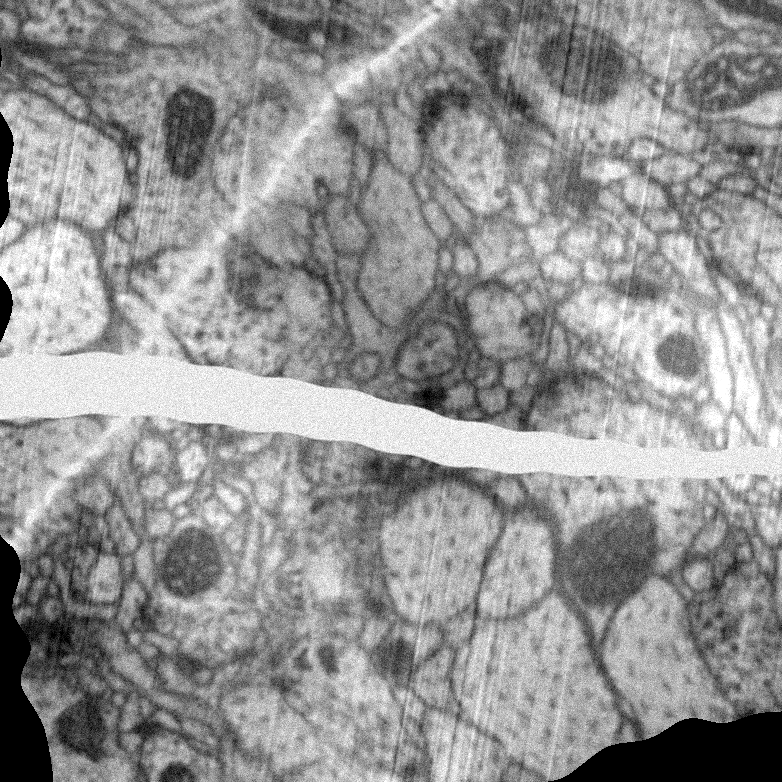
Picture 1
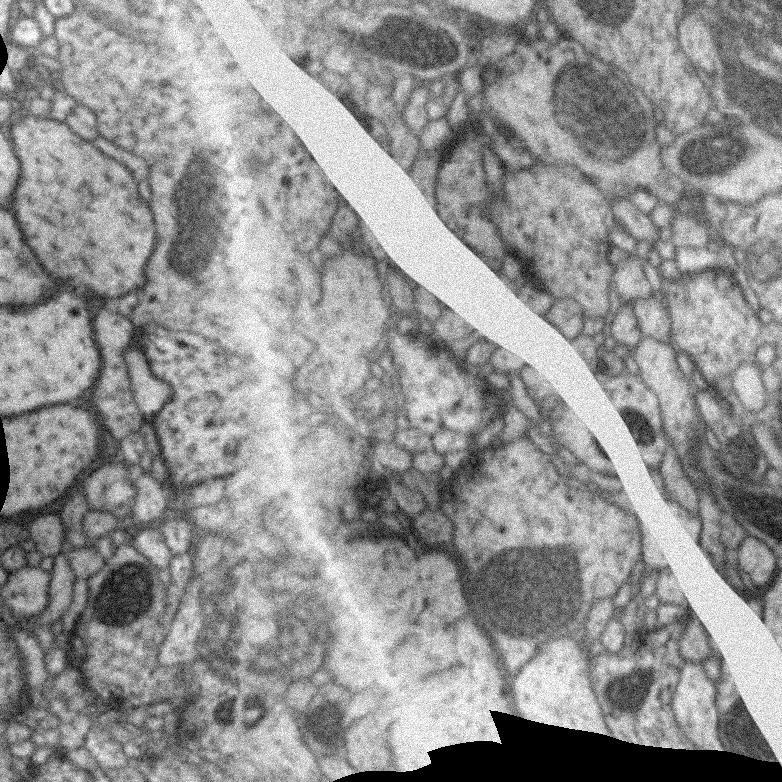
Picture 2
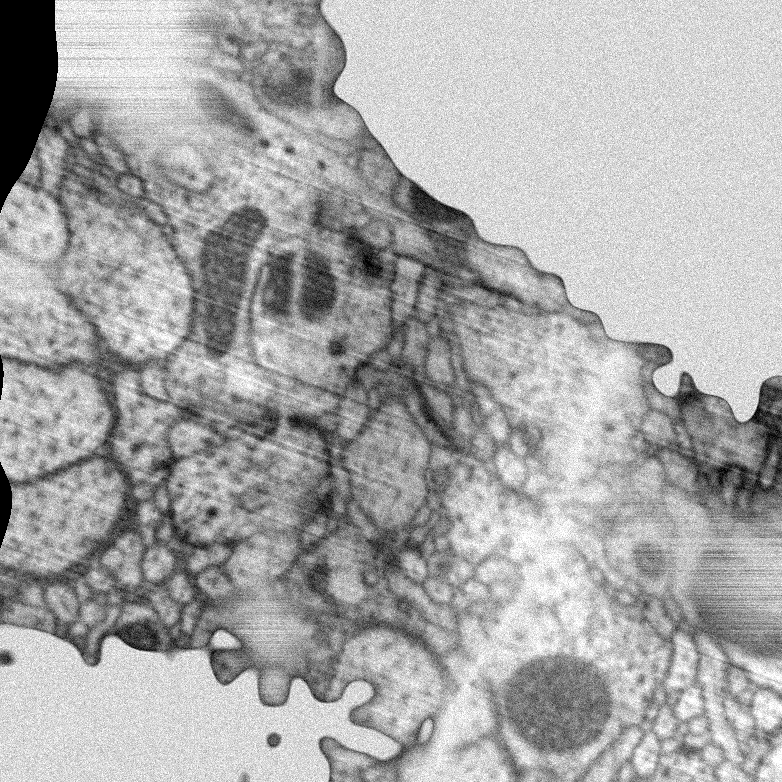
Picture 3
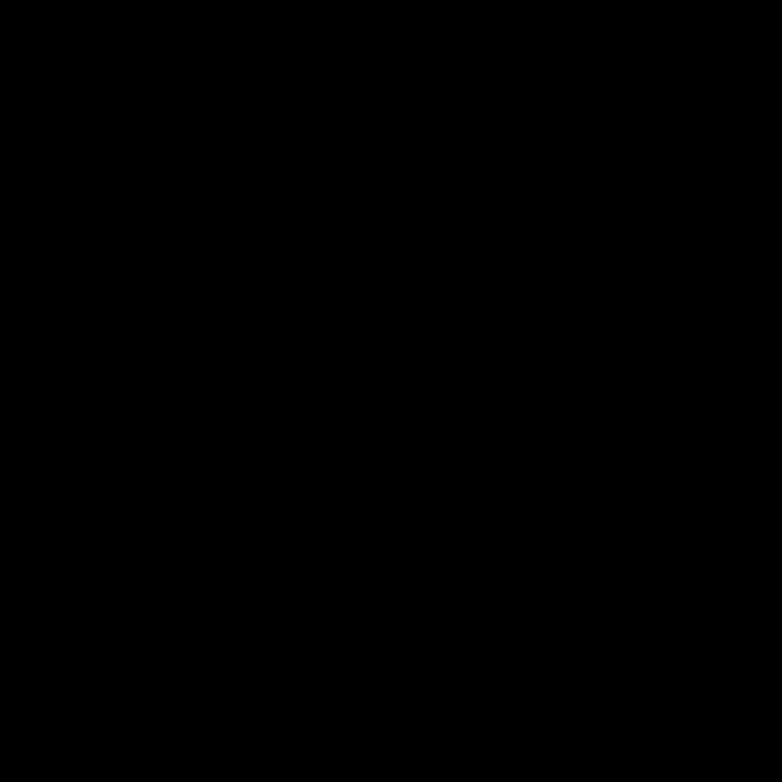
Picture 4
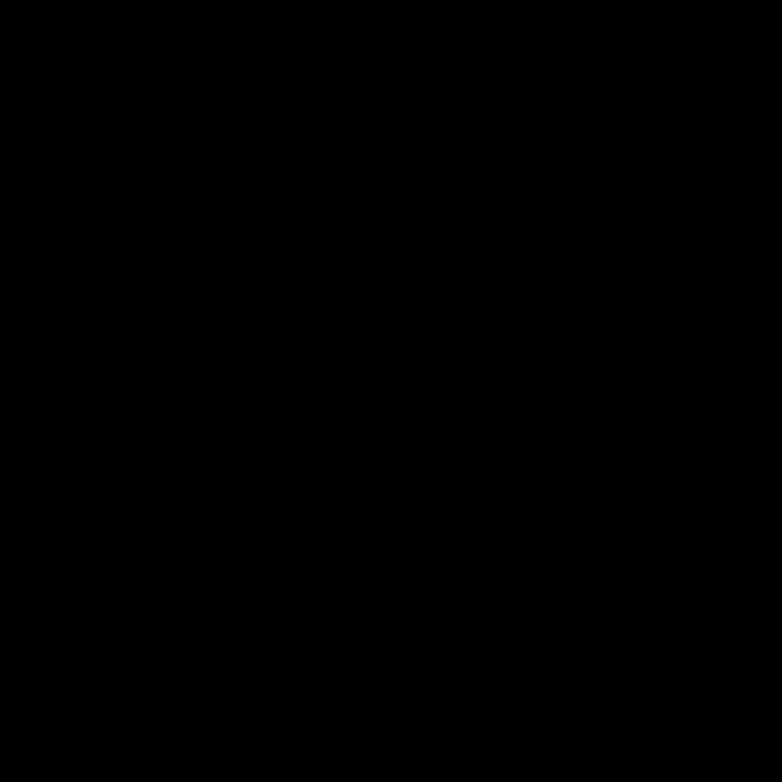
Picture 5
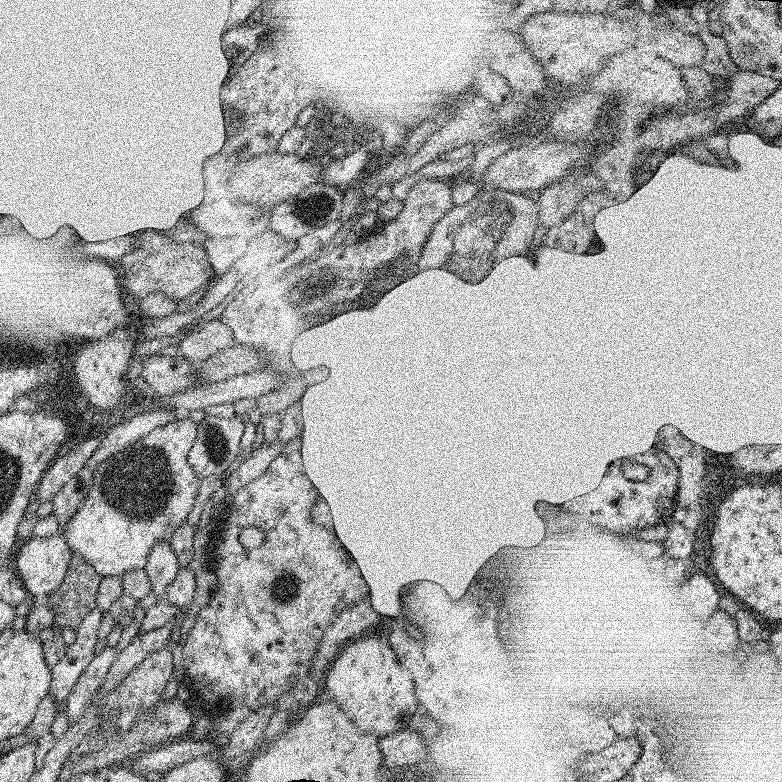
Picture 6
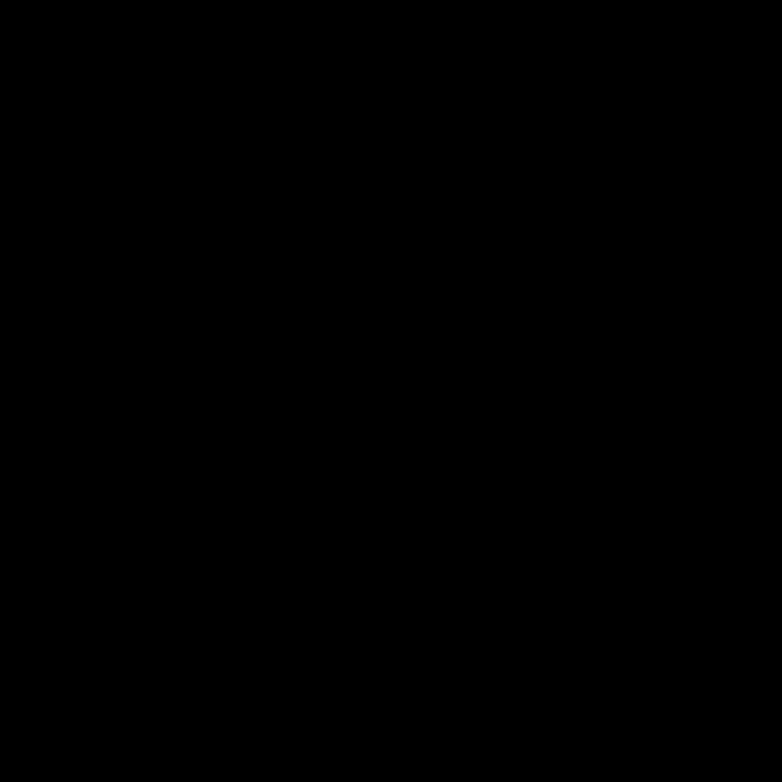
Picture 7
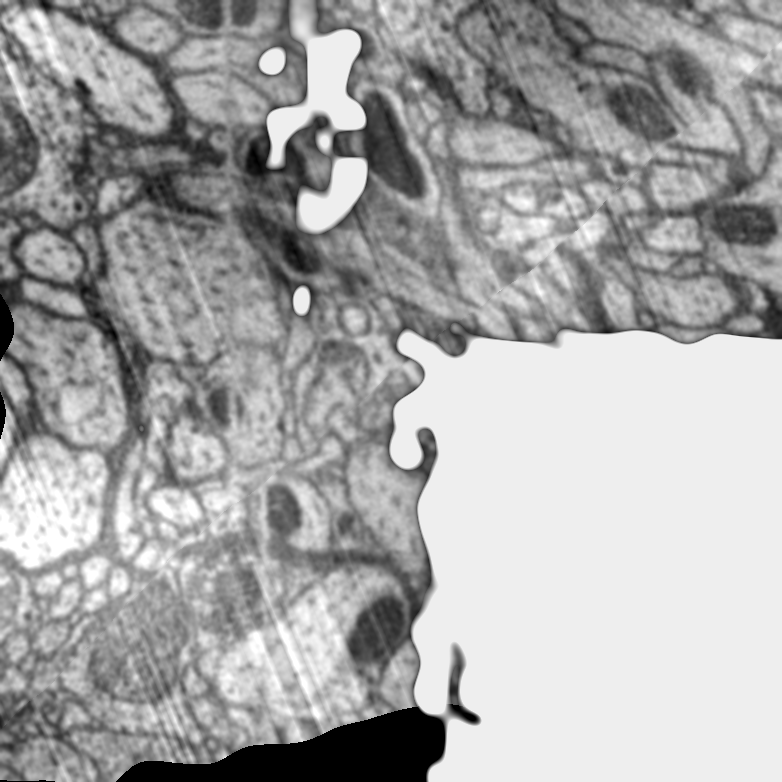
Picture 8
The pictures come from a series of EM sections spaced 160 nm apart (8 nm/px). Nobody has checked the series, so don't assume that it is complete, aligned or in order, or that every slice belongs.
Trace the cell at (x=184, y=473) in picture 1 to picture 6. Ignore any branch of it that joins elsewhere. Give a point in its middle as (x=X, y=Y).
(x=700, y=596)

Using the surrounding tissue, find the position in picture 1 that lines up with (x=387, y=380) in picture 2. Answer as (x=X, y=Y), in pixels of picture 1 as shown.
(x=447, y=328)

